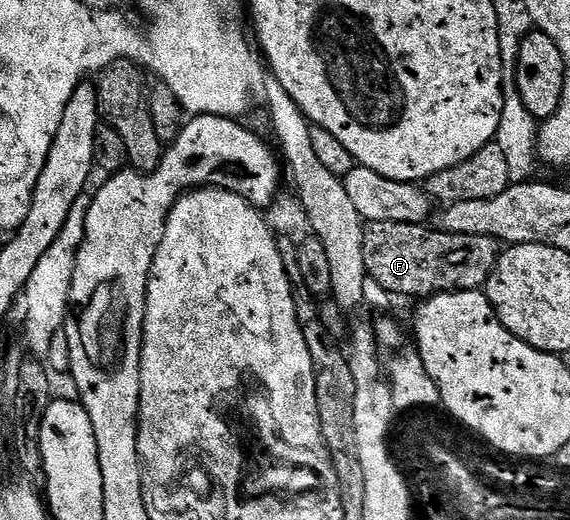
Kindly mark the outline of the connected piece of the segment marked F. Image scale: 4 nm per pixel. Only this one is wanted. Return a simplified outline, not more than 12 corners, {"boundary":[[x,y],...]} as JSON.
{"boundary":[[366,223],[366,276],[416,301],[484,288],[499,244]]}

